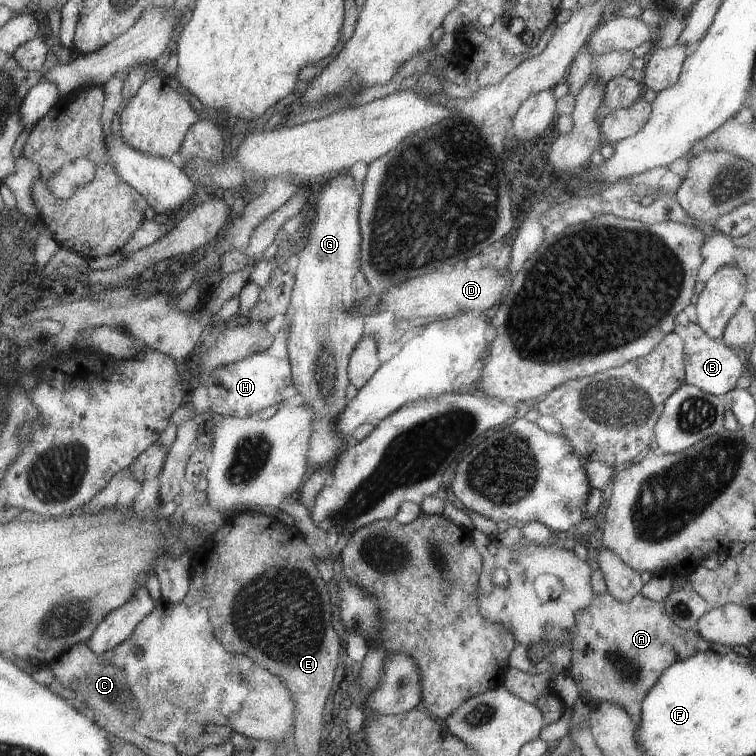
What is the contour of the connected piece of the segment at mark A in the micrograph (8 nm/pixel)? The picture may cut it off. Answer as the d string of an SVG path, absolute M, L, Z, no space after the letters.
M607 592L595 595L589 606L576 612L574 620L577 624L572 627L572 636L567 637L571 651L570 668L567 673L575 681L579 692L587 692L590 707L603 701L621 705L634 720L636 728L641 718L641 702L646 692L657 682L659 675L670 664L709 648L709 644L695 629L681 630L670 619L663 602L649 600L640 592L625 603L615 600Z

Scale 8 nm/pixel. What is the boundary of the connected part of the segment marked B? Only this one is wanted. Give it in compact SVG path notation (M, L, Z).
M697 323L677 324L675 333L682 337L684 344L685 384L721 398L723 393L735 386L735 381L739 376L748 373L739 352L707 336L707 333Z

